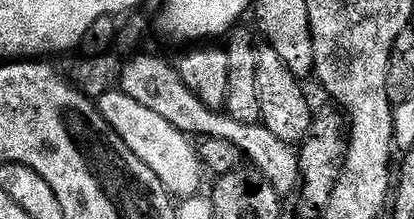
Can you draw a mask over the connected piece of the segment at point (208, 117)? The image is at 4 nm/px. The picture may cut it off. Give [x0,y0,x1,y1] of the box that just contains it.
[120,54,302,196]

